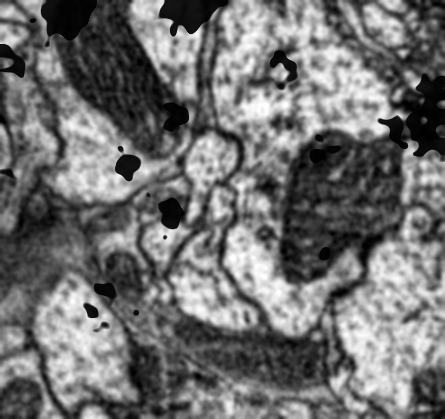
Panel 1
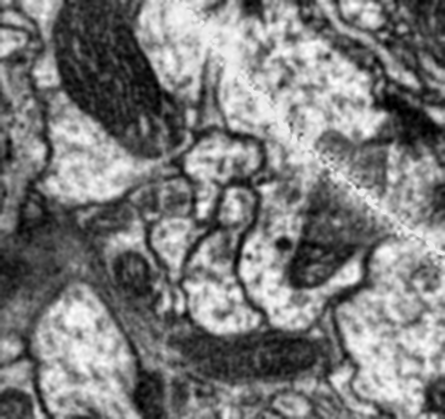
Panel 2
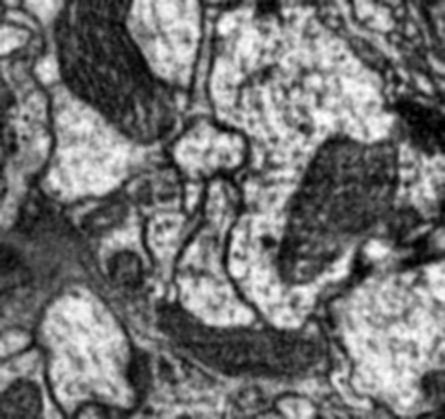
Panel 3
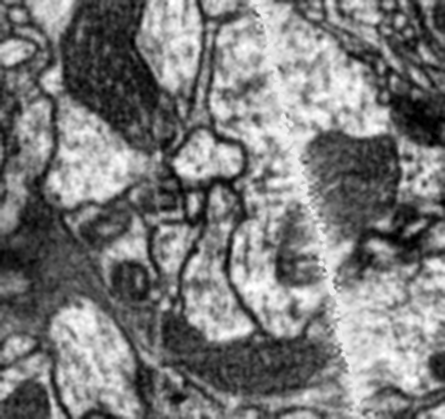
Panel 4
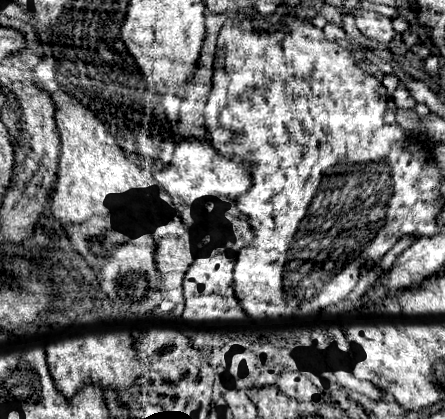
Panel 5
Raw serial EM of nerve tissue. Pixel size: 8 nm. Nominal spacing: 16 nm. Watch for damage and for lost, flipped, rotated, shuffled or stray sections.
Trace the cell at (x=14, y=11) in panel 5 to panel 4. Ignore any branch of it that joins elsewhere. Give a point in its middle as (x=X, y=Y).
(x=16, y=15)

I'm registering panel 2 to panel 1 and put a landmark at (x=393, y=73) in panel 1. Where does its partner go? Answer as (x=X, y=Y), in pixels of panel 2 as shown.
(x=374, y=60)

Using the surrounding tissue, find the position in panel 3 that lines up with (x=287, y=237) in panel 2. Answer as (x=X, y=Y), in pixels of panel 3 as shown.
(x=271, y=233)

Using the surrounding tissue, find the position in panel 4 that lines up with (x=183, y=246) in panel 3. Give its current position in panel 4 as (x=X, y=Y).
(x=188, y=256)

